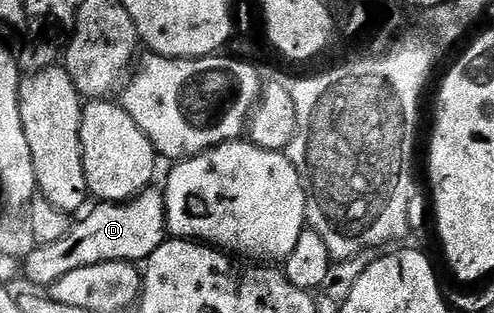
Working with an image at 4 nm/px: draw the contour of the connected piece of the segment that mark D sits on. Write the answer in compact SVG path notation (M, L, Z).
M146 188L130 201L96 203L93 206L68 232L58 239L34 246L36 248L23 258L22 275L34 284L31 286L46 289L78 267L90 267L103 261L143 263L166 240L166 203L159 188Z

